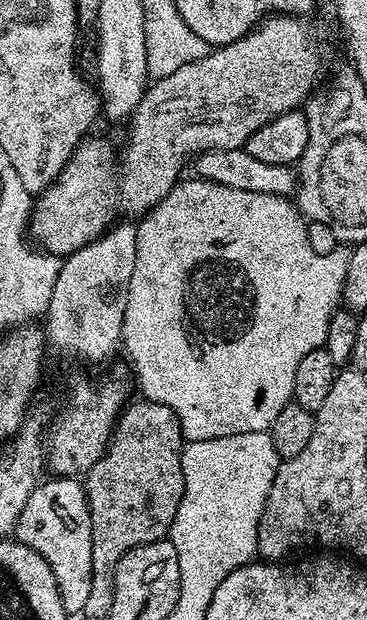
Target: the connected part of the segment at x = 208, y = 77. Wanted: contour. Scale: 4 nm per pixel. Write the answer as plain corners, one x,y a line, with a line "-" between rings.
268,16
237,42
216,47
208,51
205,58
189,62
181,66
181,70
173,70
173,74
154,81
141,98
135,115
130,117
131,137
123,148
123,157
115,160
114,150
99,140
80,143
54,184
38,193
29,221
30,239
42,251
56,258
66,258
102,236
120,218
146,216
162,202
165,194
169,194
171,187
179,183
179,171
187,159
188,163
196,154
209,150
243,148
261,126
273,122
281,114
296,111
316,91
315,83
323,68
319,40
307,23
298,16

